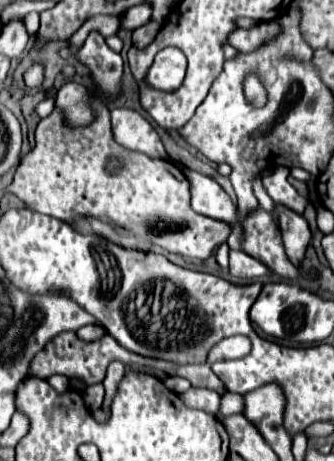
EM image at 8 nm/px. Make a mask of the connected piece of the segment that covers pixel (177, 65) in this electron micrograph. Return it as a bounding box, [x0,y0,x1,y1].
[143,48,187,92]

